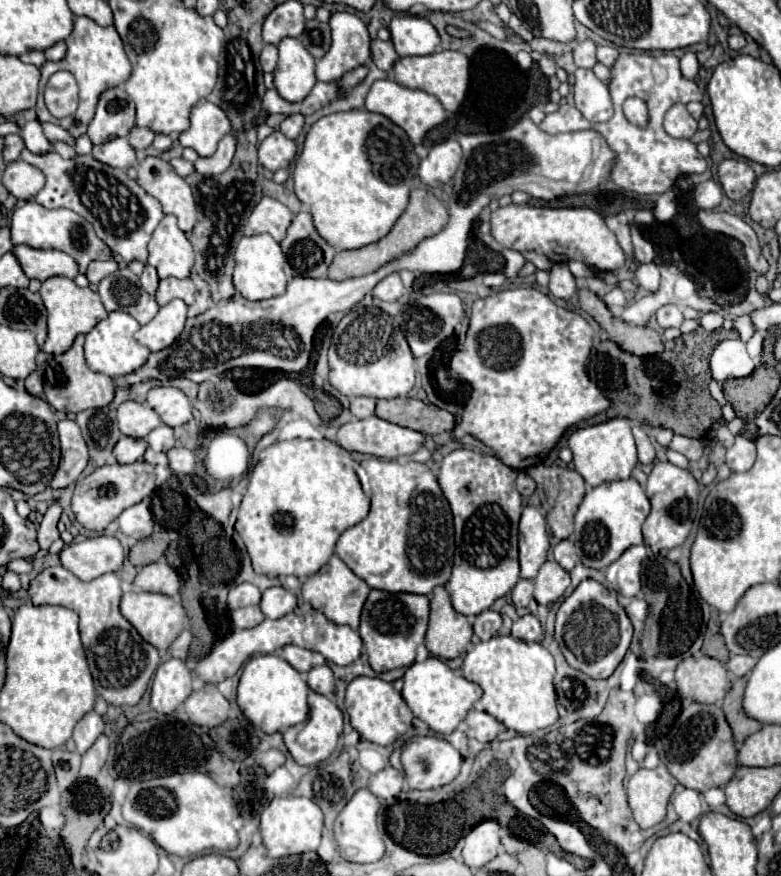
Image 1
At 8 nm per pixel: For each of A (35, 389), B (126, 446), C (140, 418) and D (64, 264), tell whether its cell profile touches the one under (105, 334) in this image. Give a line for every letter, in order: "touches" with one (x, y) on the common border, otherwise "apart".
A: apart
B: apart
C: apart
D: apart

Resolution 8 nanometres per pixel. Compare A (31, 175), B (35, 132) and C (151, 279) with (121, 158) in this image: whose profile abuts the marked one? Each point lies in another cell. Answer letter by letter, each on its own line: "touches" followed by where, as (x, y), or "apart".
A: apart
B: apart
C: apart

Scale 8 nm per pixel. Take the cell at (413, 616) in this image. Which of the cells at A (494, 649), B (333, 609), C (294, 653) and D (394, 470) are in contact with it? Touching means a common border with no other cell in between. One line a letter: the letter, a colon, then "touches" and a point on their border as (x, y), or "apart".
A: apart
B: touches (365, 601)
C: apart
D: touches (398, 591)

